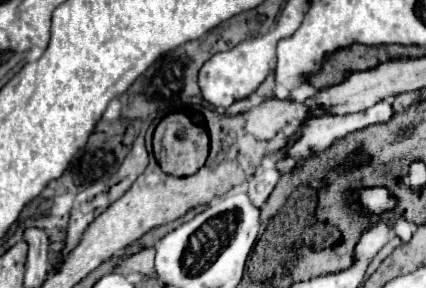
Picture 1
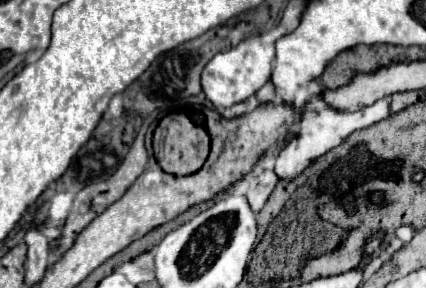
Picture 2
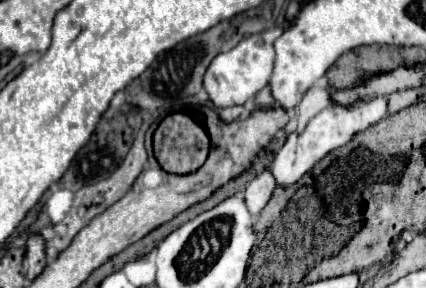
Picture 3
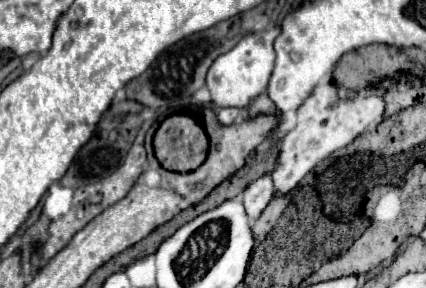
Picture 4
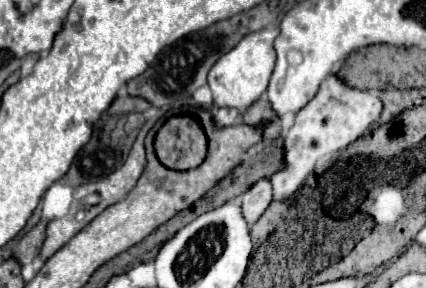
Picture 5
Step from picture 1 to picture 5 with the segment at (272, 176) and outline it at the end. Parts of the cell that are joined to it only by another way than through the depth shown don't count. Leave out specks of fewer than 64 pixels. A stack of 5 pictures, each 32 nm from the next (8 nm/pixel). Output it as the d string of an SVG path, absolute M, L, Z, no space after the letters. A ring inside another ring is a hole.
M268 178L258 180L242 194L242 212L250 226L264 214L270 202L272 202L272 184Z

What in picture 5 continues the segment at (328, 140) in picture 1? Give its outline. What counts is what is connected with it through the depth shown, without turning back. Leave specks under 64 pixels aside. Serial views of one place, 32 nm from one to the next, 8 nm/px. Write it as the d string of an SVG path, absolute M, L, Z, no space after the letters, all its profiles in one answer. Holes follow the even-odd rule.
M330 74L318 88L316 96L296 114L296 124L284 134L284 166L272 174L274 200L290 198L304 178L314 172L326 170L326 164L336 156L338 150L352 144L366 132L368 126L378 122L382 112L382 100L376 92L362 92L356 88L344 88L336 74Z

